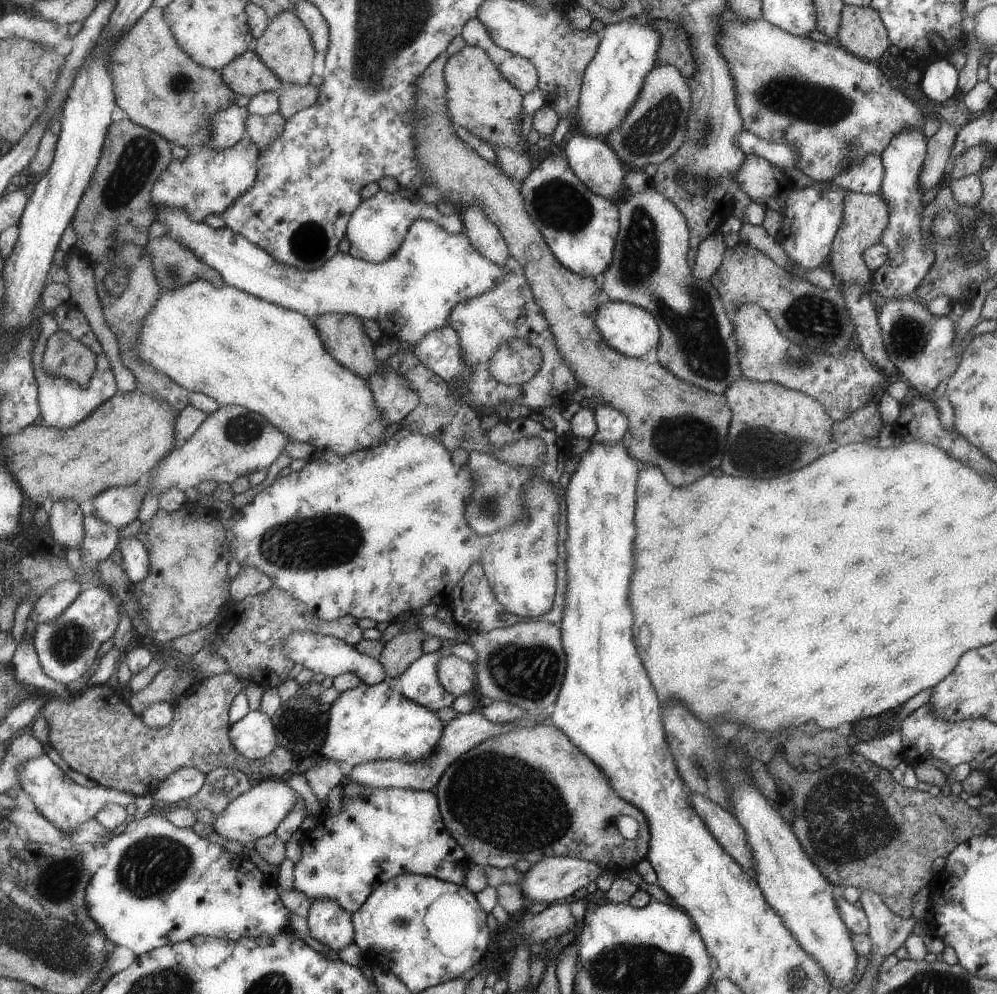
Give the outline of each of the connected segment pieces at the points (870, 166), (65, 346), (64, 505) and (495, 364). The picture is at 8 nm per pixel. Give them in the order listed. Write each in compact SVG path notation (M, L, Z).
M865 155L863 159L850 163L844 171L834 176L831 181L837 187L854 193L875 194L880 192L884 167L877 155Z
M59 331L50 335L44 367L58 377L67 377L86 386L97 370L98 356L79 339Z
M58 501L50 511L51 534L67 548L77 546L81 550L86 539L84 513L86 506L75 501Z
M523 339L504 343L490 357L489 374L498 383L518 385L528 381L540 368L542 354Z

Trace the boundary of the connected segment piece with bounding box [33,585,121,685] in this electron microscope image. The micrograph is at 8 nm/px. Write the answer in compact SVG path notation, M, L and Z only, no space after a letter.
M97 585L83 591L61 616L36 626L33 641L47 676L66 685L91 670L99 648L115 634L119 626L121 612L117 601L113 592Z

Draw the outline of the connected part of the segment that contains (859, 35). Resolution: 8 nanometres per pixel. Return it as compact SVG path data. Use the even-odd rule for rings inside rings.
M844 5L834 42L863 60L877 60L887 48L887 29L879 13L869 5Z

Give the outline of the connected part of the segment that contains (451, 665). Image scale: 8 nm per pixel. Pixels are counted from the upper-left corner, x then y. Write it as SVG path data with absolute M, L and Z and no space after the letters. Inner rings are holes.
M443 656L438 663L437 678L441 686L456 697L473 688L476 678L475 668L459 657Z

